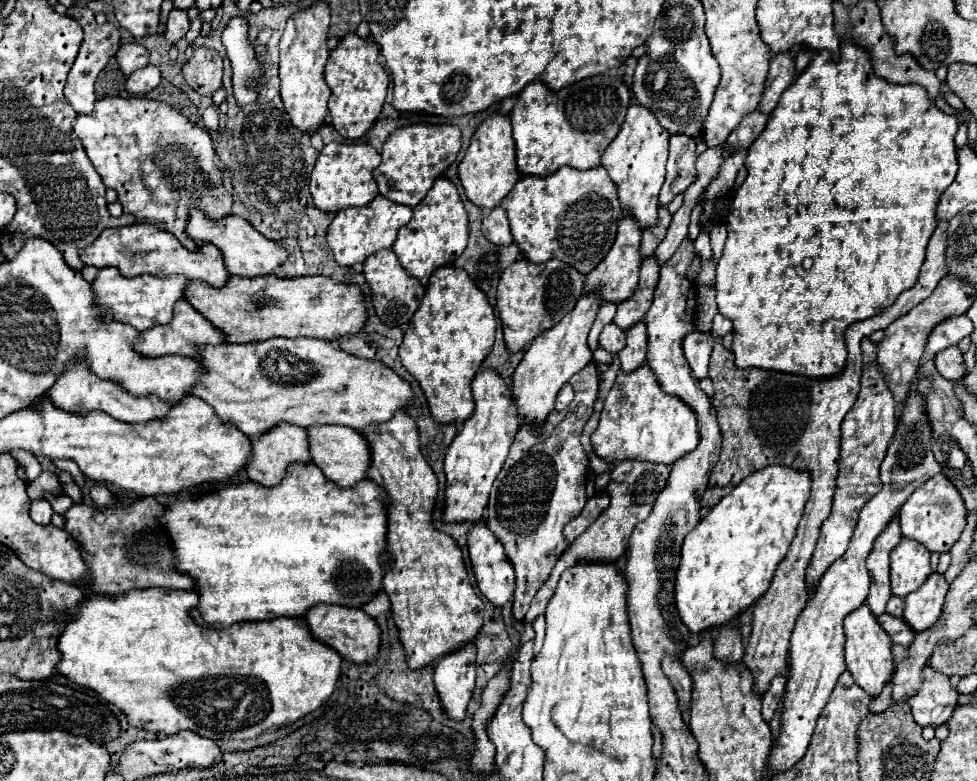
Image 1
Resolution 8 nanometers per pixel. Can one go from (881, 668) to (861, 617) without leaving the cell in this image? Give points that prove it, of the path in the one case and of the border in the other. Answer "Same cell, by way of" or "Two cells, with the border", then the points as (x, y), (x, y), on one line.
Same cell, by way of (876, 641)

